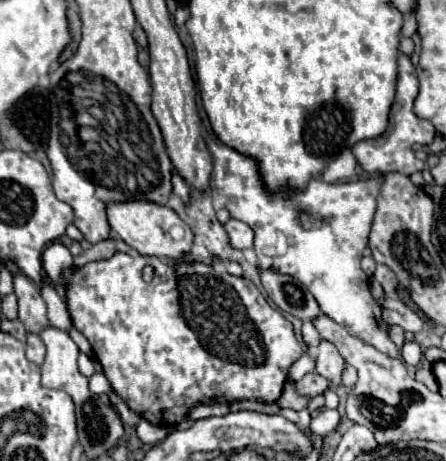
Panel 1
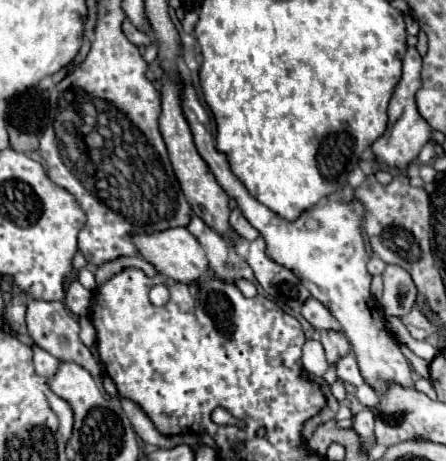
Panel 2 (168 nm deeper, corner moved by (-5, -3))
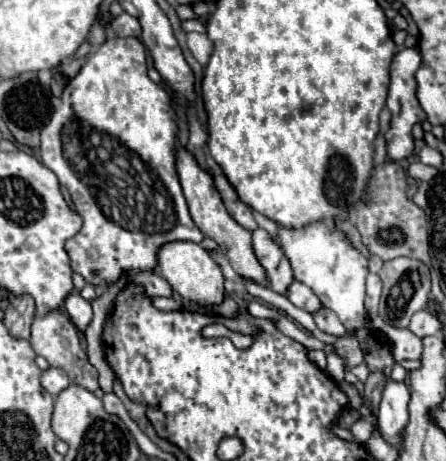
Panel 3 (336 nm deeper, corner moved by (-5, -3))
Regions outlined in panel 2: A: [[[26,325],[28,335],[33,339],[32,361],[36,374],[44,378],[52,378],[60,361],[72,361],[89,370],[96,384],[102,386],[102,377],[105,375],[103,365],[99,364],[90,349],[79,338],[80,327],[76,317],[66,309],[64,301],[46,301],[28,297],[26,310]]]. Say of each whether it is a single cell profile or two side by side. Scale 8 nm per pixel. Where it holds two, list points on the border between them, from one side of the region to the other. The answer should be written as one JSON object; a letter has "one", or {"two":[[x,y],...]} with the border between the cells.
{"A":{"two":[[34,345],[45,349],[59,361]]}}

